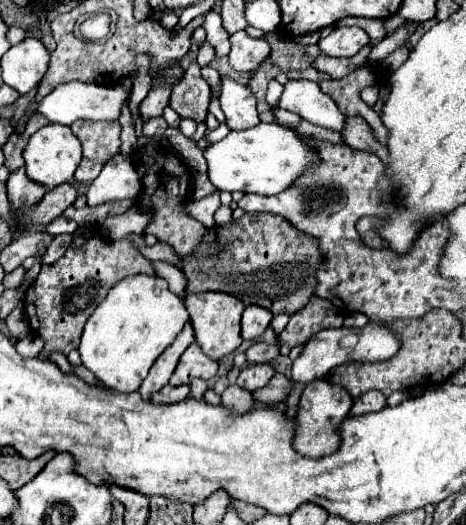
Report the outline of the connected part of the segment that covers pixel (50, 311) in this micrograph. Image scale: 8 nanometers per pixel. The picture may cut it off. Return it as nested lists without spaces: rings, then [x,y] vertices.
[[[93,235],[79,249],[71,245],[57,263],[43,265],[41,273],[27,289],[25,299],[25,305],[33,309],[25,311],[29,327],[35,327],[37,335],[45,339],[45,349],[41,357],[47,357],[49,351],[61,351],[67,355],[71,349],[77,349],[85,321],[105,299],[109,289],[121,279],[139,273],[155,275],[151,261],[141,255],[131,237],[123,237],[119,241],[105,241],[101,235]]]

